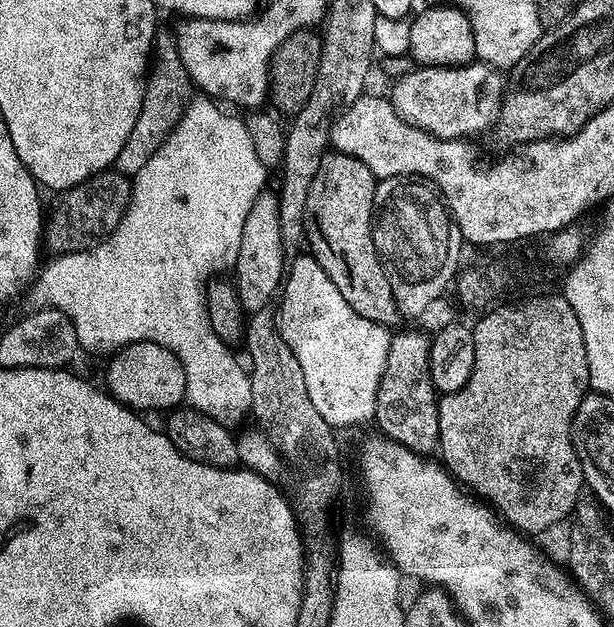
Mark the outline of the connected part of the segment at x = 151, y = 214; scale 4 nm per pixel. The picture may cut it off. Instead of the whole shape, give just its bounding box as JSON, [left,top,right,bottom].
[30,97,268,425]

